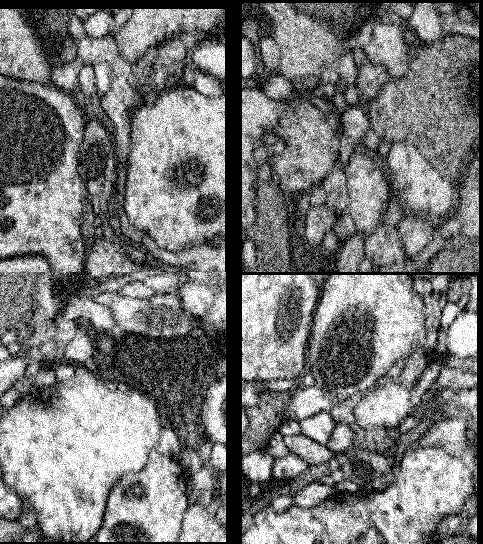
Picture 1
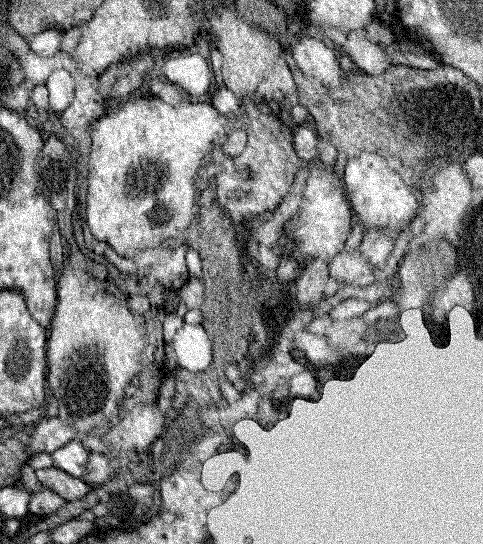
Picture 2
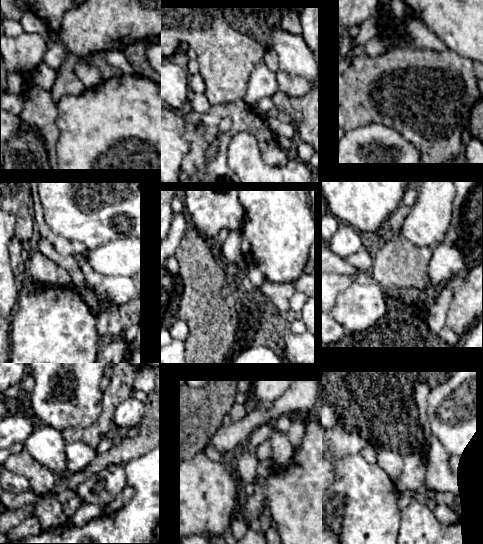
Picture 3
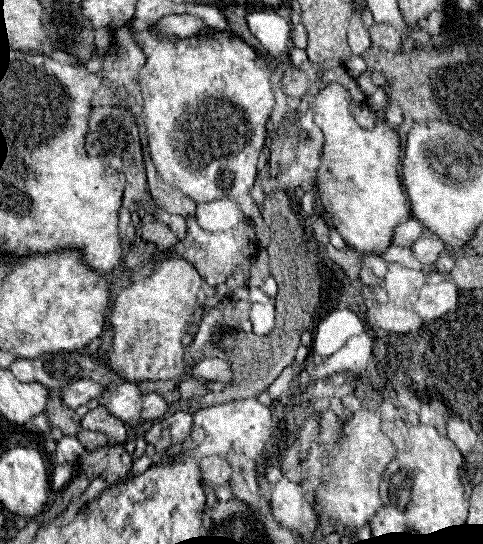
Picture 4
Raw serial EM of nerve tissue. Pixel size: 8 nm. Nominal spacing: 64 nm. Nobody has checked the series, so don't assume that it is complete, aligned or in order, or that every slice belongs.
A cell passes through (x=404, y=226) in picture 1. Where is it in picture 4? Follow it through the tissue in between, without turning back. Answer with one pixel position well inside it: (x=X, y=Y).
(x=428, y=250)

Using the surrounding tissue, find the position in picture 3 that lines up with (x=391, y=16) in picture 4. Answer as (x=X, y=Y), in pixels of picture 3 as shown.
(x=298, y=54)

